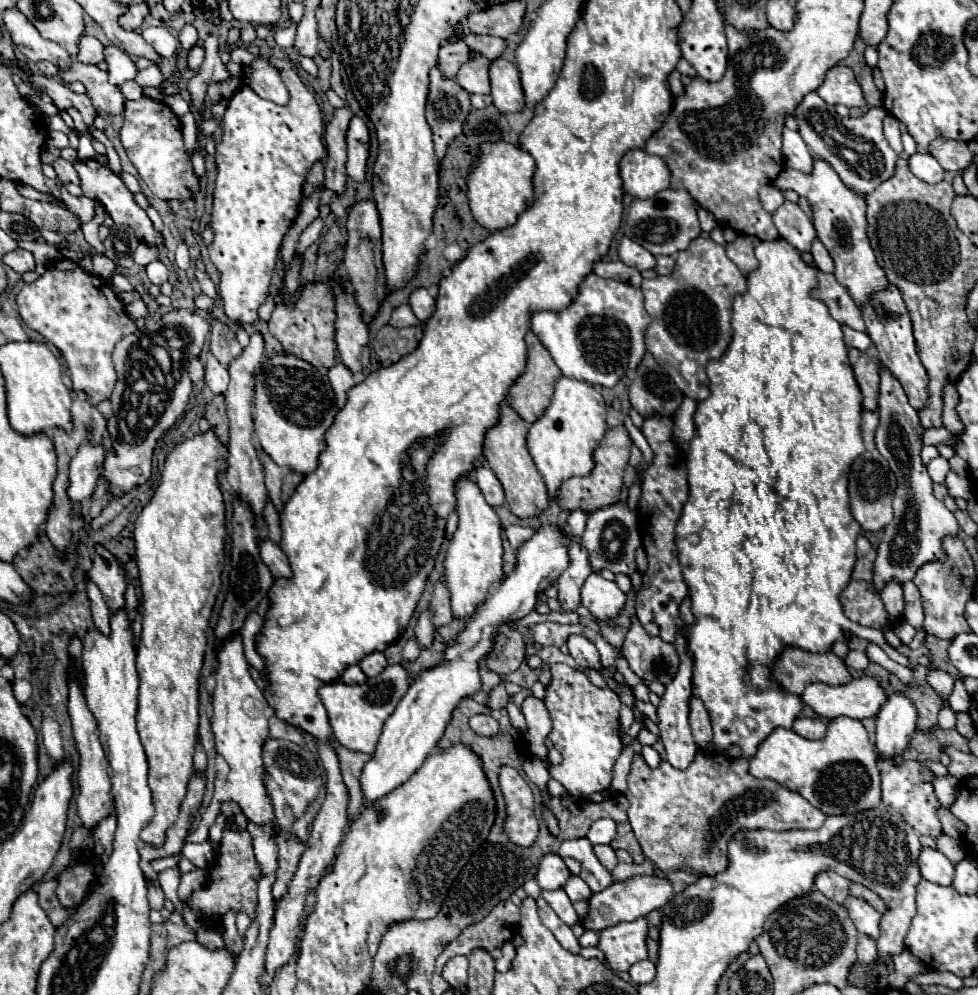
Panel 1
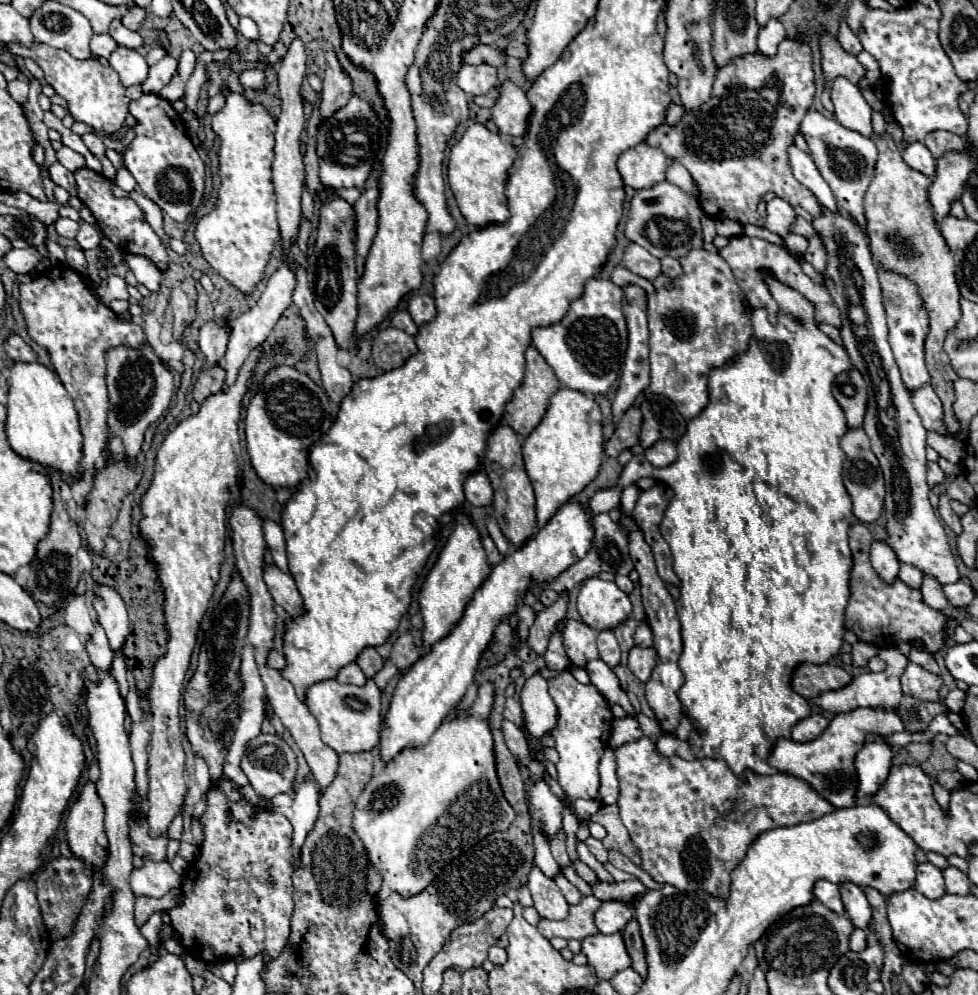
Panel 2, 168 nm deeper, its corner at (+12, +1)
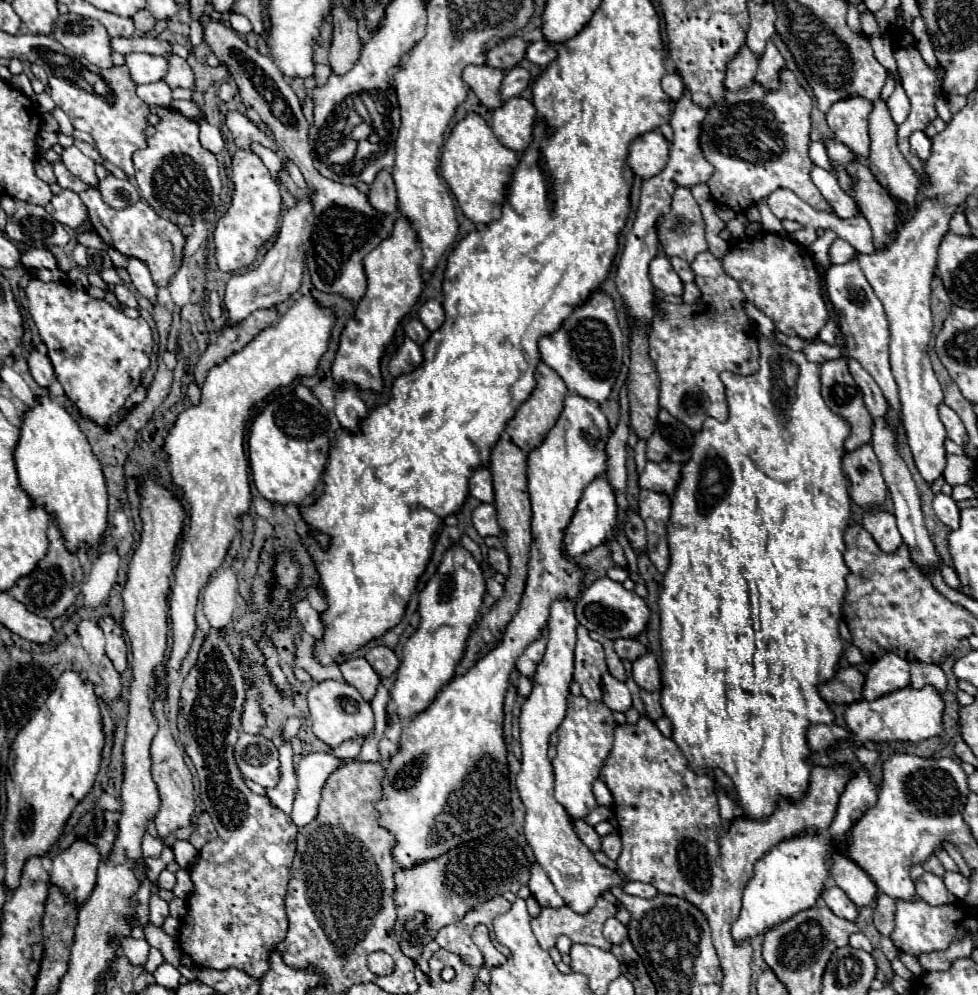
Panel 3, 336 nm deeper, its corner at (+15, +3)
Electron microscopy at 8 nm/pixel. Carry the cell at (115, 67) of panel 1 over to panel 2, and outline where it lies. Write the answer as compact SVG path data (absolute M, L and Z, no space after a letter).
M117 47L109 57L109 65L119 73L119 79L125 87L143 83L149 71L143 55L127 47Z

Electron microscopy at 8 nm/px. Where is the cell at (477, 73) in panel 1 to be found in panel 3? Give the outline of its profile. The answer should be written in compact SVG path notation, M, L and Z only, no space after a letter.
M470 65L464 69L462 79L478 95L482 105L490 109L498 109L504 103L500 97L500 85L504 79L504 71L492 69L488 65Z

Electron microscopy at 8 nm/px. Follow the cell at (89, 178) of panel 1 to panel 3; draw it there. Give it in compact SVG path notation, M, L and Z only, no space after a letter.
M98 189L82 191L80 199L88 207L90 223L94 227L94 231L102 237L102 241L106 241L110 247L114 247L116 251L120 251L126 257L136 257L140 261L146 261L156 287L166 287L170 277L180 269L182 257L184 257L182 251L184 251L186 239L184 239L180 227L174 225L170 219L160 217L146 201L138 201L136 205L132 205L128 209L114 211L102 201Z

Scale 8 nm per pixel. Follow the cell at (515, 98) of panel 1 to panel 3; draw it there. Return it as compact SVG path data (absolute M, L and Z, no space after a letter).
M514 97L492 111L492 131L504 147L522 153L532 141L534 117L534 105L522 97Z

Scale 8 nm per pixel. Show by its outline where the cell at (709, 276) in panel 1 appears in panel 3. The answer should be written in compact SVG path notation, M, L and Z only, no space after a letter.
M704 251L696 257L692 269L696 273L696 285L702 291L702 299L694 305L660 303L658 315L652 321L650 357L656 361L660 375L660 407L672 413L678 421L684 421L692 433L698 433L706 417L714 417L718 421L728 419L728 403L720 373L756 373L756 369L760 369L760 351L756 329L742 307L744 293L738 283L724 273L722 263L710 251Z

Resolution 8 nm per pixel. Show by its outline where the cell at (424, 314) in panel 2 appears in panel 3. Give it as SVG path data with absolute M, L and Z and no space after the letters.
M430 299L430 301L426 301L426 303L420 307L418 317L420 317L420 321L422 321L430 331L436 331L436 329L442 327L442 323L444 323L444 307L442 307L440 301Z

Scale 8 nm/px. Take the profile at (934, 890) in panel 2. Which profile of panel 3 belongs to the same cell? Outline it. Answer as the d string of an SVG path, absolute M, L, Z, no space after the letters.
M924 873L918 881L916 881L916 895L926 901L928 905L946 905L950 903L948 897L948 889L944 885L944 881L932 873Z

